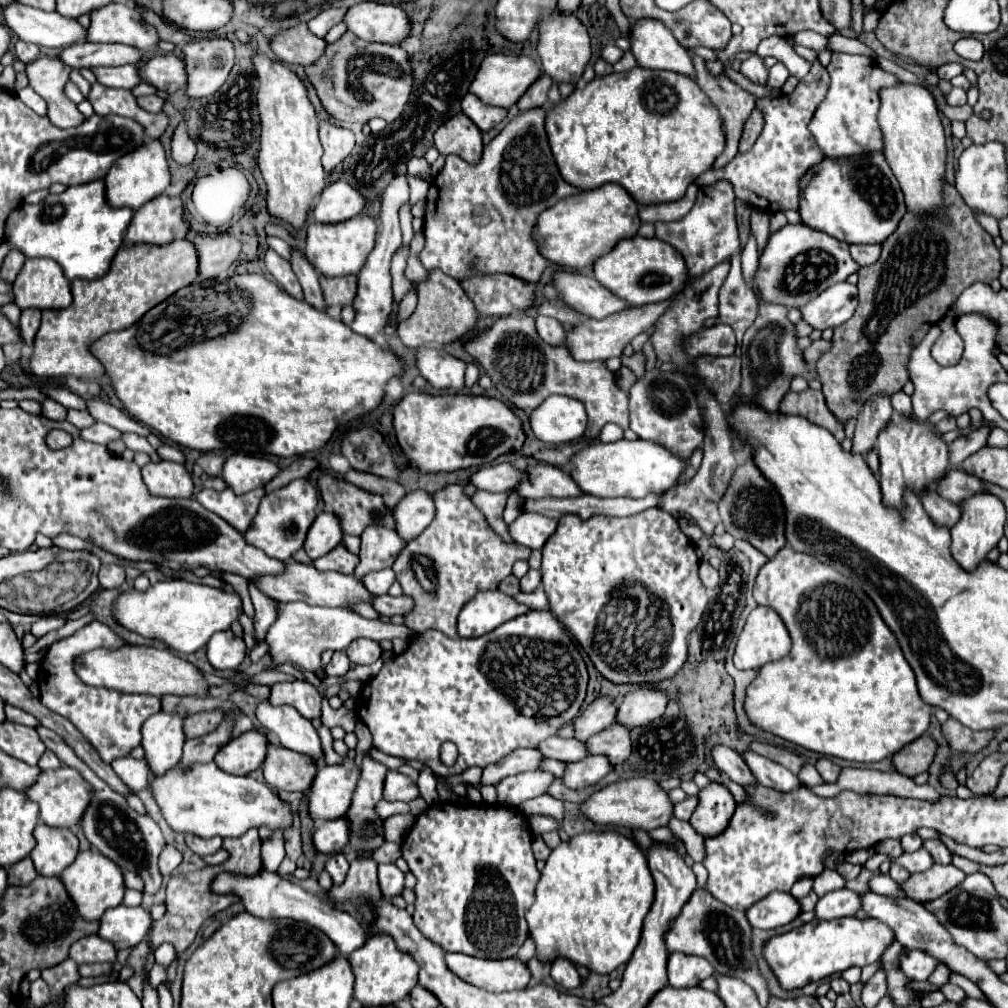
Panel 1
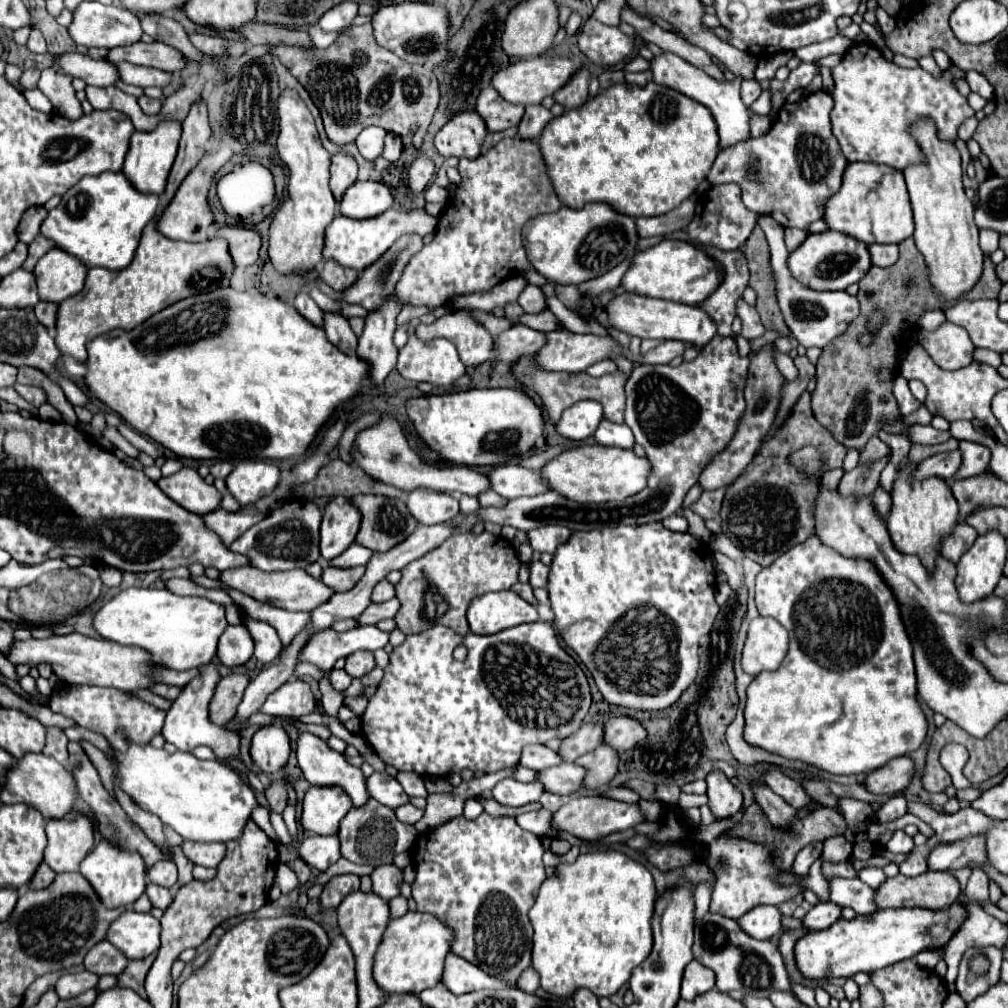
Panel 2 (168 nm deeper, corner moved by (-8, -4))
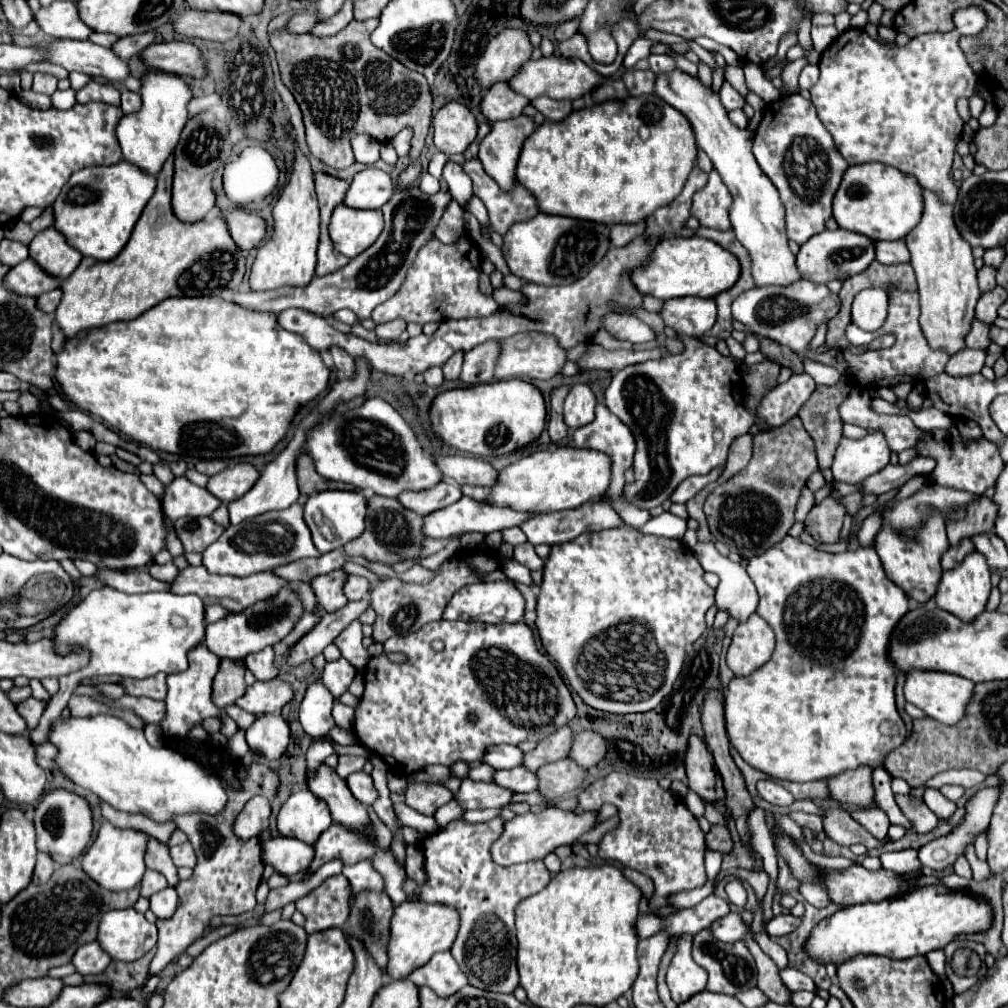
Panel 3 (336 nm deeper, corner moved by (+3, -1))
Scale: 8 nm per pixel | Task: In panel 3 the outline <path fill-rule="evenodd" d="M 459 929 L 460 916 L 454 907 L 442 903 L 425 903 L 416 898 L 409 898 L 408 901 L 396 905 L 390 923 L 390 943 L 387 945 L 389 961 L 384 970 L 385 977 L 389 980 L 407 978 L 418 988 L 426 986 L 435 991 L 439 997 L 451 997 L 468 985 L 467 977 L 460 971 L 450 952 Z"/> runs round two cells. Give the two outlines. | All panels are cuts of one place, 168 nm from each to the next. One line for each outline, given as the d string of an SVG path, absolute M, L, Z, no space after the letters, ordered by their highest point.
M409 898L395 906L390 923L390 943L387 945L389 961L385 977L403 980L417 967L430 961L436 953L450 951L460 929L459 912L442 903L425 903L421 899Z
M450 951L436 953L430 961L411 972L407 979L418 988L431 988L439 997L451 997L468 985L467 977L460 971Z

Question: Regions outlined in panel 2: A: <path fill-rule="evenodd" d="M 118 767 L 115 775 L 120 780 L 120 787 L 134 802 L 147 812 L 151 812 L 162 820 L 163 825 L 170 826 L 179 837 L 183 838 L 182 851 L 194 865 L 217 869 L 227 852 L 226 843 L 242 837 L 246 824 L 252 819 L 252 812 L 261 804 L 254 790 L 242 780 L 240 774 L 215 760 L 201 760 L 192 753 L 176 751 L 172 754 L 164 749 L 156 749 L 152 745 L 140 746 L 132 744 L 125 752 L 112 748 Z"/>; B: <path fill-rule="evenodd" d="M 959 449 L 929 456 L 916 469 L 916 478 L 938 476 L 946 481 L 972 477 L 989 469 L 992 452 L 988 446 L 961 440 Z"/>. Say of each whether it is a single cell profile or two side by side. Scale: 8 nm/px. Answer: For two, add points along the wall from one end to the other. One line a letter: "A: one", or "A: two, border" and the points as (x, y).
A: two, border (183, 841), (190, 840), (204, 844), (225, 843)
B: two, border (959, 448), (962, 459), (960, 467), (956, 472), (956, 477)

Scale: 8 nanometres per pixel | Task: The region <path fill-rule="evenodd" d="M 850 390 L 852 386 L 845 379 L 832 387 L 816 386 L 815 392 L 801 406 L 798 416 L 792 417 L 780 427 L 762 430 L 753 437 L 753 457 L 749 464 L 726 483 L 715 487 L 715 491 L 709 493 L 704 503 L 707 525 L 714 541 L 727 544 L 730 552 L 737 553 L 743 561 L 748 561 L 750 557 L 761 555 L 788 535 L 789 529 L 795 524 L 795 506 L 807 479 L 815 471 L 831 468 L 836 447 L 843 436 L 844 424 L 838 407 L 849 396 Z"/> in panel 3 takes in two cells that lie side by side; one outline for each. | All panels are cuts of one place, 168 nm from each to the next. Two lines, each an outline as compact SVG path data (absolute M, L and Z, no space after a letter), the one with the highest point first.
M845 379L832 387L816 386L815 392L798 411L798 417L815 445L818 470L831 468L836 447L843 436L844 424L838 407L849 396L850 390L852 386Z
M798 416L753 437L753 457L742 471L715 487L704 503L714 541L727 544L743 561L761 555L787 536L795 524L795 506L809 476L818 471L815 445Z

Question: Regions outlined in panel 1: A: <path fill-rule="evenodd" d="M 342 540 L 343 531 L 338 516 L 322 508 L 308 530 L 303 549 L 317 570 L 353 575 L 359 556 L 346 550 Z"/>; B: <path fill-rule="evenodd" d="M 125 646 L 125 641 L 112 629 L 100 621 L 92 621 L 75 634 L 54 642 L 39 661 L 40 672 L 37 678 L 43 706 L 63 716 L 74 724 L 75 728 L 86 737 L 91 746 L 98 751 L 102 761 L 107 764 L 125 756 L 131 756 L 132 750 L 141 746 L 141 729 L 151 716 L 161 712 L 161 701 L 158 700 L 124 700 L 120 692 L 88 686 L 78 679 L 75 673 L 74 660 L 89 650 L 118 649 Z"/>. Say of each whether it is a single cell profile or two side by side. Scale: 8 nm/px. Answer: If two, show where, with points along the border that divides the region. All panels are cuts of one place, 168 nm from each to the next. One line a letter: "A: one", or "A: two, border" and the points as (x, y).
A: two, border (341, 543), (333, 550), (312, 560)
B: one

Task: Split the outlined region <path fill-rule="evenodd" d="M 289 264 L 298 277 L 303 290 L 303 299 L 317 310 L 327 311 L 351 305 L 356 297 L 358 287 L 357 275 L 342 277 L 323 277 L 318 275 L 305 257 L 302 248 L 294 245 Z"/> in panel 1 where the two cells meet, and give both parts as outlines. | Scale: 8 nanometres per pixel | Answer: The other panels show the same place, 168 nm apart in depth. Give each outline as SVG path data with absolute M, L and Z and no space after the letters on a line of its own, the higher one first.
M294 245L292 250L289 264L301 284L303 299L308 302L309 306L314 306L320 311L327 311L328 307L325 298L323 298L322 287L320 287L319 275L316 273L316 269L311 266L304 252L302 252L302 248L298 247L297 250L297 246Z
M319 275L320 287L328 309L336 309L351 305L356 297L358 287L357 275L342 277L323 277Z

